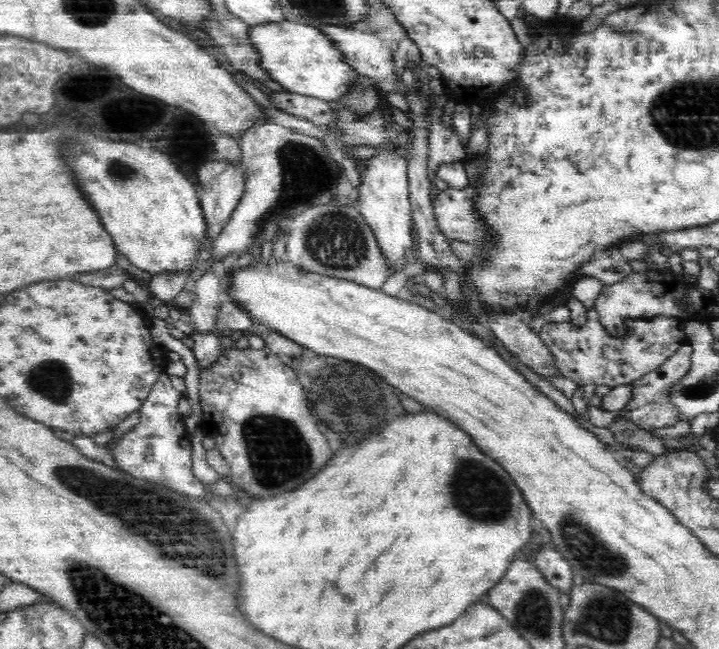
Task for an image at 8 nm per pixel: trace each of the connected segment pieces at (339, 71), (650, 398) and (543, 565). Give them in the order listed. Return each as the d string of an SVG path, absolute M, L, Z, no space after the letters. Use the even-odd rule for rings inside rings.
M298 21L266 22L248 28L248 40L260 58L260 68L268 73L270 80L279 82L288 91L325 101L336 100L350 90L356 82L358 71L344 61L342 52L335 48L328 36L318 27Z
M686 342L680 346L676 354L672 354L664 364L656 367L654 370L644 374L643 378L636 380L633 384L633 394L630 396L628 405L619 412L609 412L602 410L600 407L588 408L588 419L590 423L598 428L607 428L616 422L616 418L621 418L622 421L628 421L636 428L664 428L664 426L672 426L678 423L678 413L676 409L670 405L670 395L668 395L668 388L674 383L680 382L684 375L688 372L691 366L691 356L693 354L693 347L690 343Z
M553 543L543 544L534 555L533 562L550 585L568 594L568 590L574 585L576 572Z

